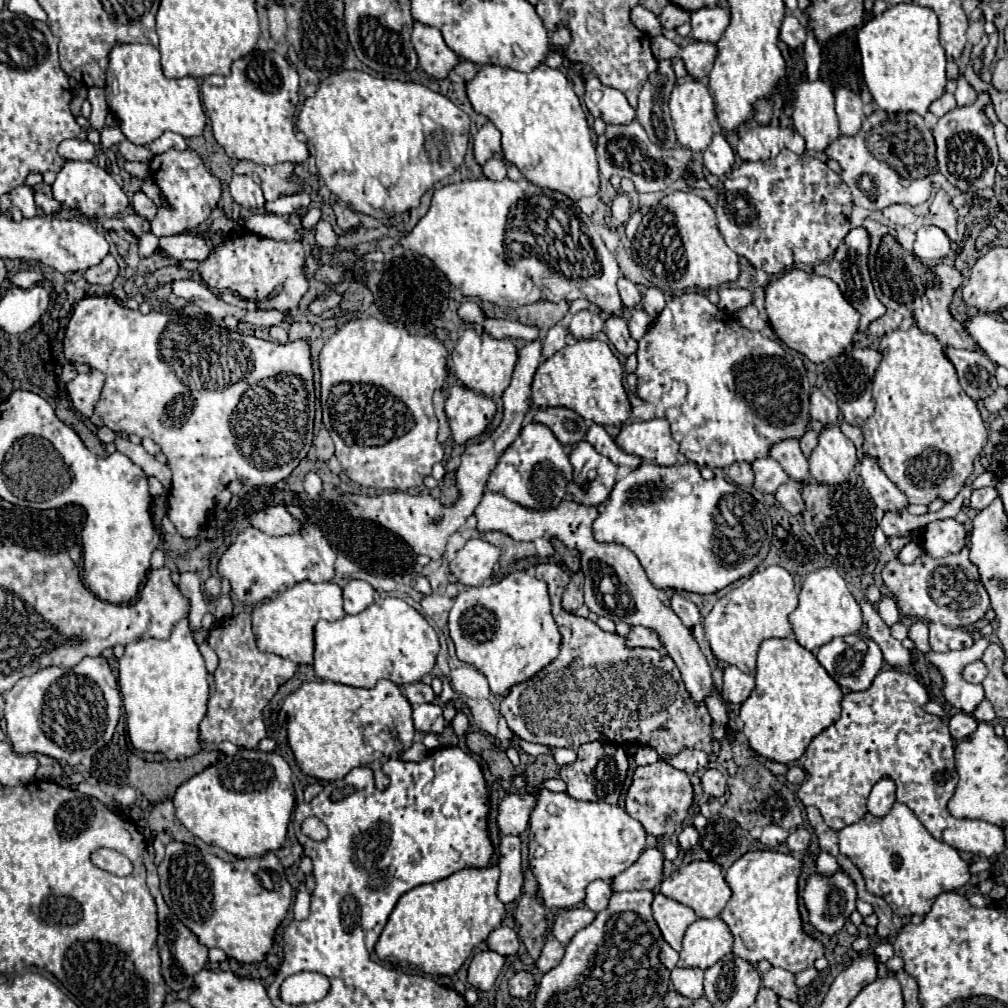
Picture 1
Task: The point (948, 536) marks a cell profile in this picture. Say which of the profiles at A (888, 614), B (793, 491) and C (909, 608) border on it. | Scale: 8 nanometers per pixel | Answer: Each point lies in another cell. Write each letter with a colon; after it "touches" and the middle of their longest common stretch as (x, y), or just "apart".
A: apart
B: apart
C: touches (945, 556)

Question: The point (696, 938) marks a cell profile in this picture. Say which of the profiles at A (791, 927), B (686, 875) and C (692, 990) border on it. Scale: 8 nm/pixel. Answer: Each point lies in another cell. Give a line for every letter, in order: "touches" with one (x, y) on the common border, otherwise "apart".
A: touches (730, 930)
B: touches (708, 918)
C: touches (691, 967)

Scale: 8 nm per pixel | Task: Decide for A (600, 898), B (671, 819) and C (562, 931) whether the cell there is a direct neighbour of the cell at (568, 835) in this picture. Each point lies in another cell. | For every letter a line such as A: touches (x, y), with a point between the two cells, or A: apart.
A: touches (590, 883)
B: touches (635, 819)
C: touches (569, 907)

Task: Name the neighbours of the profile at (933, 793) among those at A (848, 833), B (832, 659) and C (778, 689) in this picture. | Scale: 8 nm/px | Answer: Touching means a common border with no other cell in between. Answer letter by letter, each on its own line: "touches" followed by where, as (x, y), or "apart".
A: touches (925, 827)
B: touches (869, 686)
C: touches (826, 727)

